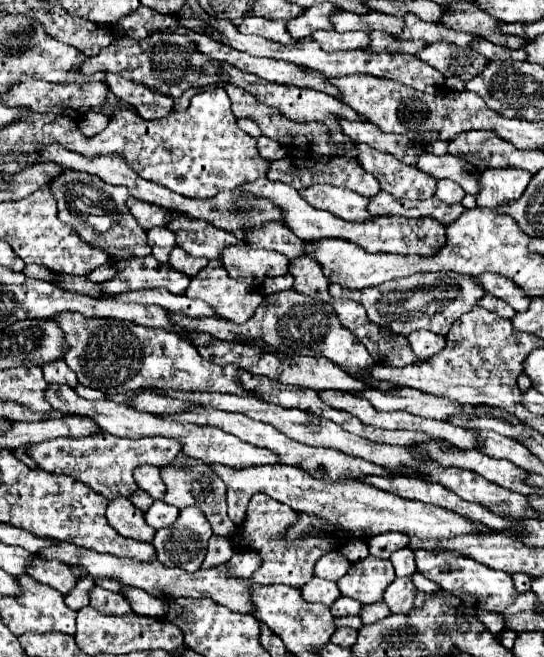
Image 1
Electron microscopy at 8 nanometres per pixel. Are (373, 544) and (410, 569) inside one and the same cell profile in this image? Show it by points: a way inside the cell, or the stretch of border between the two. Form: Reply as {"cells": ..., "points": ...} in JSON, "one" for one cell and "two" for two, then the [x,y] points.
{"cells":"two","points":[[389,559],[392,556],[392,553],[395,553],[396,551],[399,551],[400,549],[403,549],[404,547],[408,546]]}

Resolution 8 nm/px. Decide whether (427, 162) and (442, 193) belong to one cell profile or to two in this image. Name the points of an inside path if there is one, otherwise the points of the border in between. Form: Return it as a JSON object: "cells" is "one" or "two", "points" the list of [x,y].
{"cells":"two","points":[[437,180],[452,180],[454,181],[454,183],[460,185],[460,187],[462,187],[462,189],[467,194]]}

